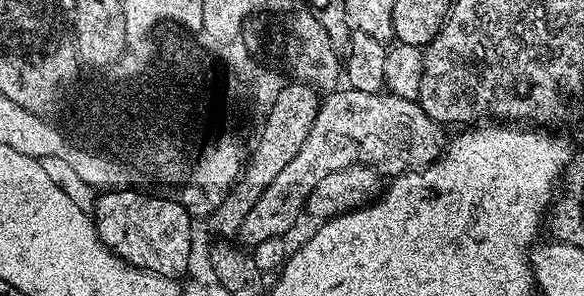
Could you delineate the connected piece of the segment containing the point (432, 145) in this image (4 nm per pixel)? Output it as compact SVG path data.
M339 87L332 93L327 93L321 98L318 114L312 123L312 129L308 131L308 137L304 139L304 147L296 151L296 155L289 163L284 163L284 171L268 183L264 195L252 203L252 211L244 218L237 240L243 246L253 247L264 243L264 239L273 237L285 238L286 232L293 227L304 213L304 206L312 187L321 183L326 176L332 175L332 171L347 169L350 165L361 164L371 167L383 167L387 165L393 171L413 171L421 169L424 165L430 165L443 152L444 137L442 141L443 126L433 121L425 111L418 106L417 100L409 97L395 97L382 93L369 93L353 87Z

